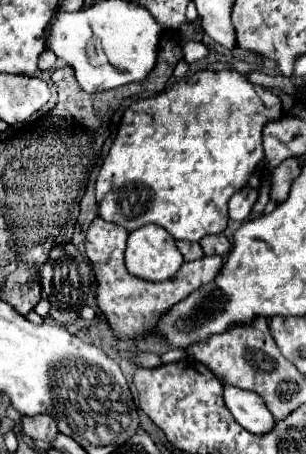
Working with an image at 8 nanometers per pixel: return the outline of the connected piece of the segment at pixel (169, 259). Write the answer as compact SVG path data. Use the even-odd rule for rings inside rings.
M143 225L129 233L125 267L131 275L147 281L167 281L179 267L183 257L175 245L175 239L157 225Z

